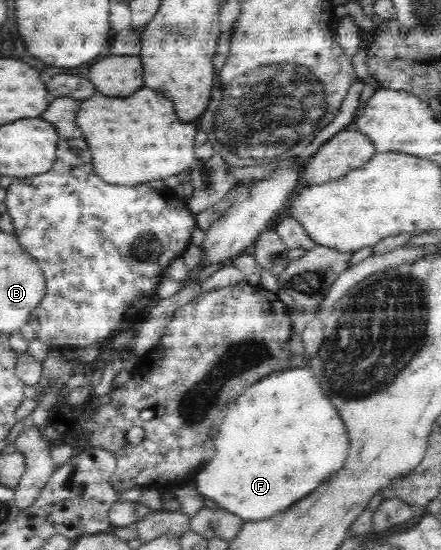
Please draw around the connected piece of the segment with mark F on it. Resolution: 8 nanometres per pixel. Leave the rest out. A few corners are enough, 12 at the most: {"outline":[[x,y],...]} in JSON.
{"outline":[[309,367],[257,381],[196,475],[267,519],[345,465],[349,436]]}

